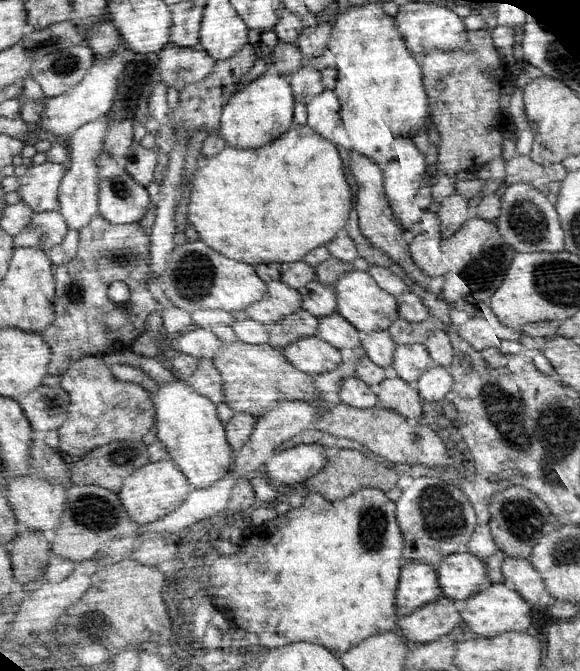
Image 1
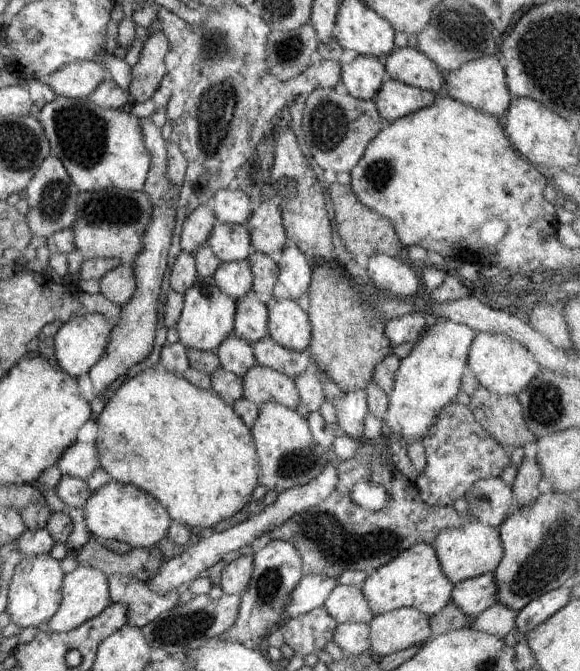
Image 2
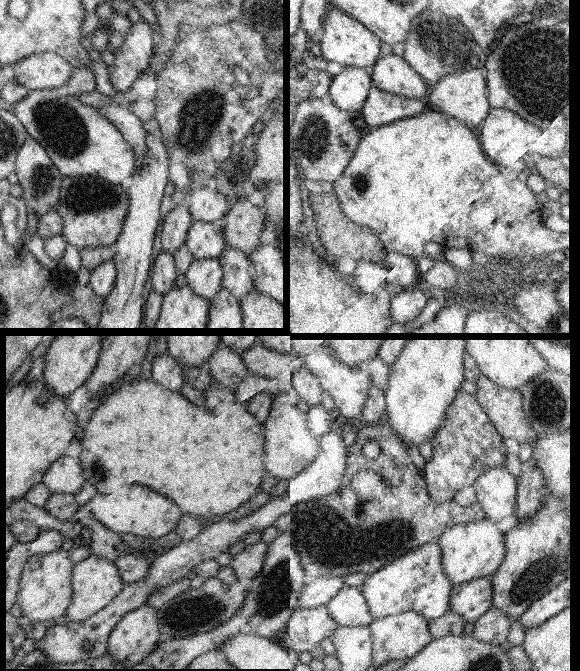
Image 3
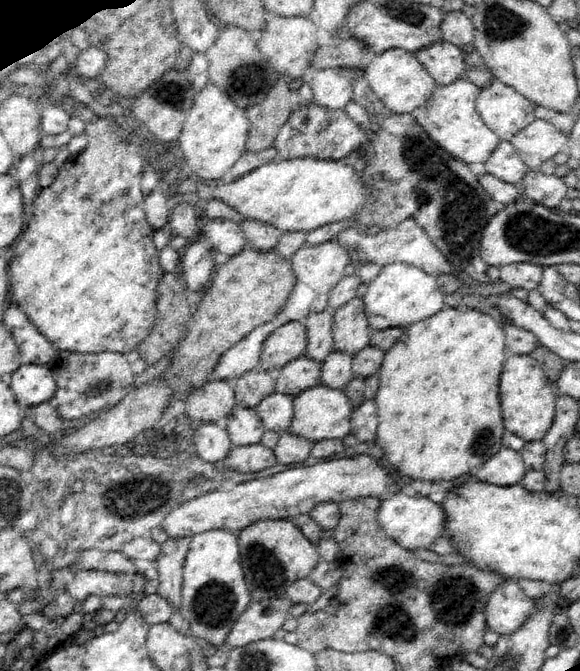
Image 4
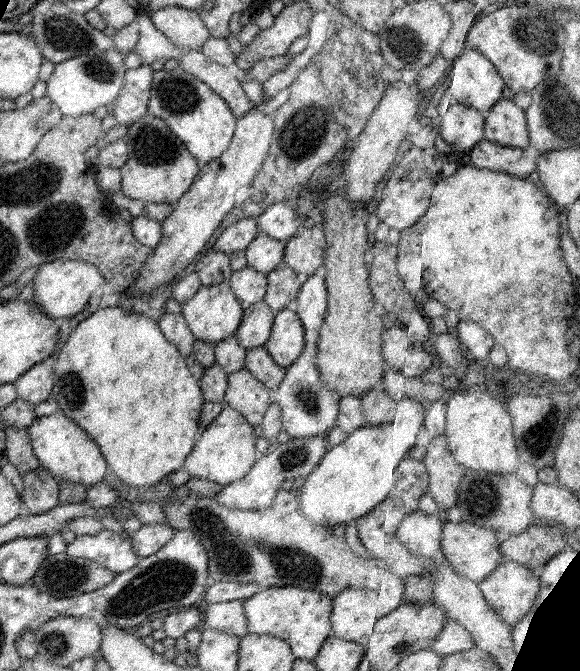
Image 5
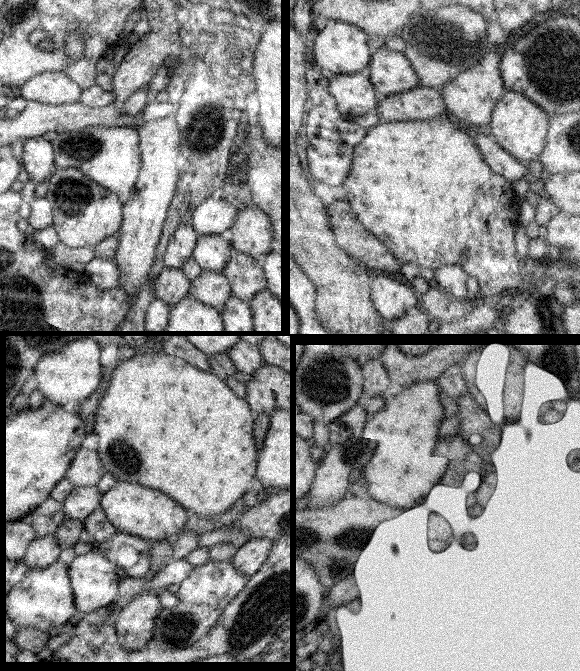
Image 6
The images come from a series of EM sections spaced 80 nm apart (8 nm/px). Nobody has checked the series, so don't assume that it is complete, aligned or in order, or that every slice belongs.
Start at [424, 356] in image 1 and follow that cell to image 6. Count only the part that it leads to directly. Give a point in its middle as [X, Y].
[212, 252]

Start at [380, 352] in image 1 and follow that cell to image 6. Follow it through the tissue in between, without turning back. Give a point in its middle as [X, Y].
[211, 288]

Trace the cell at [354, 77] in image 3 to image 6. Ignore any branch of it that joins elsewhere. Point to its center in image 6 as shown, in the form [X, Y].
[355, 94]

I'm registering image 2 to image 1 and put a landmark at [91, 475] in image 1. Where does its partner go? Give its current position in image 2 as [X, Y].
[518, 425]

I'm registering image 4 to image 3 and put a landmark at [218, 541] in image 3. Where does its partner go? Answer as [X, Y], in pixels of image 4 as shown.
[521, 310]

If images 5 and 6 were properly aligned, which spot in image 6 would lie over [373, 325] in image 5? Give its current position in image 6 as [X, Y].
[360, 279]

